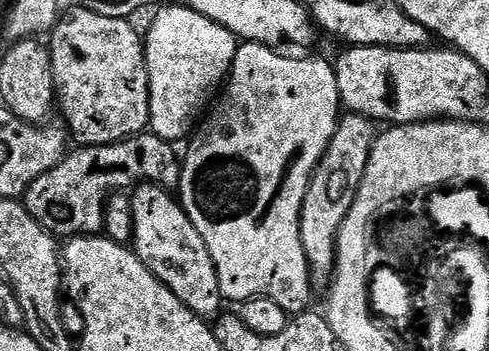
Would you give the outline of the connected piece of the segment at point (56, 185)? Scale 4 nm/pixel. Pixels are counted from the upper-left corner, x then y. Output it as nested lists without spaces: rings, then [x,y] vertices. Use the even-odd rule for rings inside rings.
[[[144,132],[137,133],[135,137],[125,137],[123,141],[117,141],[114,145],[83,145],[74,147],[67,152],[52,171],[41,171],[38,177],[26,189],[24,204],[28,215],[40,223],[40,227],[47,233],[53,233],[55,238],[69,239],[72,237],[83,236],[87,231],[98,235],[103,232],[104,211],[106,210],[106,200],[108,198],[121,194],[123,191],[133,190],[135,187],[149,183],[152,185],[161,185],[163,187],[177,186],[178,180],[182,178],[182,161],[174,154],[175,146],[171,142],[157,137],[155,133]],[[98,165],[98,181],[94,178],[93,169]],[[98,185],[98,198],[94,201],[94,210],[86,209],[86,196]]]

